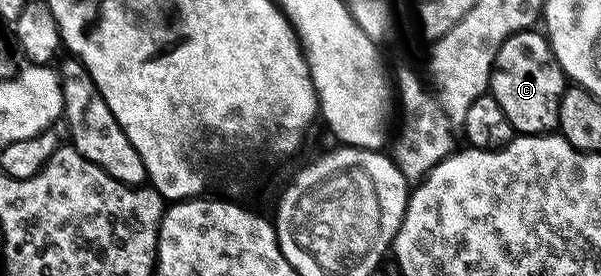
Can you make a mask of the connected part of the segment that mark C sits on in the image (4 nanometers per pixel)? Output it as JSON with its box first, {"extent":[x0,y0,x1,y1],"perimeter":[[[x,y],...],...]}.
{"extent":[488,28,566,136],"perimeter":[[[529,28],[507,38],[498,48],[488,81],[488,90],[498,100],[498,108],[506,112],[506,120],[520,136],[547,134],[557,129],[558,108],[566,89],[566,75],[556,62],[551,44],[543,33],[536,32]]]}

